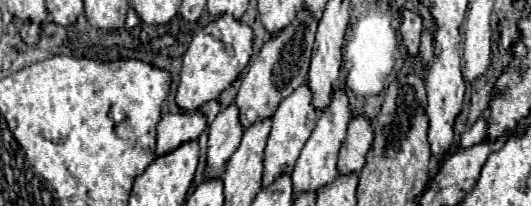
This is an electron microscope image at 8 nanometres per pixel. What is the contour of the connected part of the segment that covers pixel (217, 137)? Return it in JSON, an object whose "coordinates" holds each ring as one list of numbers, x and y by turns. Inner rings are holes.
{"coordinates":[[230,104,210,124,208,160,206,160,206,170,204,170,204,176,208,180,220,178,224,174,224,168,226,168,230,156,236,152,236,148,242,140,242,134,244,134,244,130,240,126,238,108,236,108,236,104]]}

